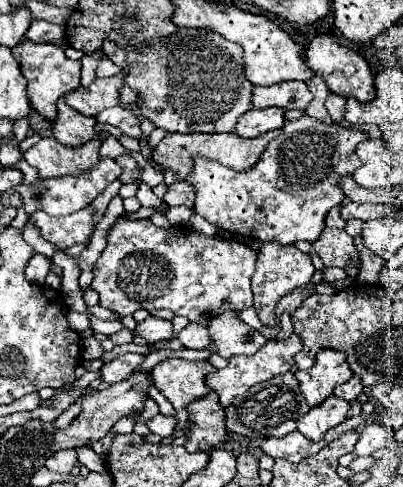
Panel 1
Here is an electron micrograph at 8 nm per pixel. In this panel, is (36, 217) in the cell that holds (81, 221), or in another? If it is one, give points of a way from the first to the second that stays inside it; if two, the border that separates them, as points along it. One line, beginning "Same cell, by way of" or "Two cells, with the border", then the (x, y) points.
Same cell, by way of (59, 222)

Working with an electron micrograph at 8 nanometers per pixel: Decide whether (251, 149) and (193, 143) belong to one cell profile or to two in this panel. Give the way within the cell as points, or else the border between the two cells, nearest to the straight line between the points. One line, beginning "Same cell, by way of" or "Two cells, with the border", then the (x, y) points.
Same cell, by way of (222, 143)

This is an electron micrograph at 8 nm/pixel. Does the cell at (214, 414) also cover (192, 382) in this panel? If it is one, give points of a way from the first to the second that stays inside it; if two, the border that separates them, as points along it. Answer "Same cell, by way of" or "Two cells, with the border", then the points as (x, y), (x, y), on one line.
Two cells, with the border (189, 419), (188, 405), (190, 403), (193, 403), (195, 400), (200, 400), (201, 398), (208, 396), (212, 391)

